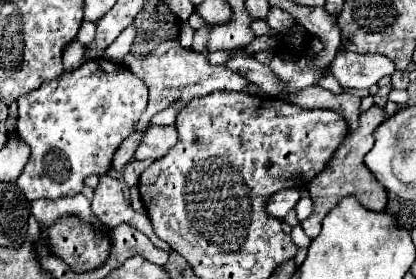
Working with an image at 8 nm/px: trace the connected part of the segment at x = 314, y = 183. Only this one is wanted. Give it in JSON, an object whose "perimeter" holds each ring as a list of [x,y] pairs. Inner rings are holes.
{"perimeter":[[[372,105],[368,111],[360,113],[360,125],[358,125],[358,129],[348,133],[346,141],[338,147],[338,151],[334,153],[334,157],[330,159],[330,163],[326,165],[326,169],[324,169],[322,173],[318,173],[318,175],[310,181],[308,191],[310,191],[312,199],[314,199],[314,211],[312,211],[312,215],[310,215],[306,221],[302,221],[302,229],[304,229],[304,233],[306,233],[310,239],[314,239],[314,237],[320,233],[320,225],[322,225],[324,215],[326,215],[332,207],[336,207],[336,203],[338,203],[342,197],[346,197],[346,195],[356,195],[356,197],[360,199],[360,203],[362,203],[364,207],[372,209],[372,211],[382,211],[382,209],[386,207],[386,201],[388,201],[386,189],[382,187],[382,183],[378,183],[378,179],[374,179],[374,173],[364,165],[364,155],[366,155],[366,153],[372,149],[372,145],[374,145],[374,135],[372,135],[372,133],[376,131],[376,127],[378,127],[384,119],[386,119],[386,113],[384,113],[384,109],[378,107],[378,105]]]}

